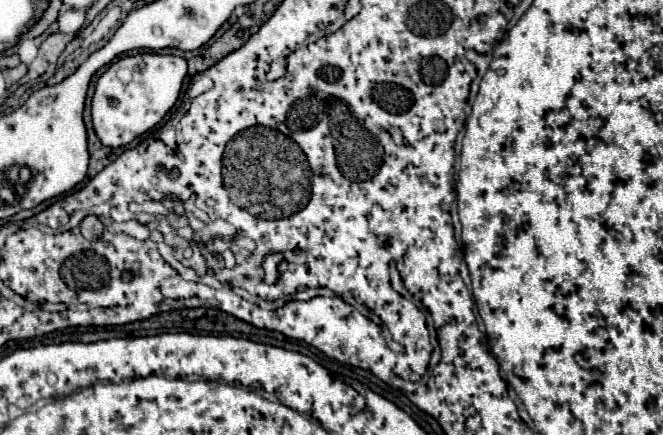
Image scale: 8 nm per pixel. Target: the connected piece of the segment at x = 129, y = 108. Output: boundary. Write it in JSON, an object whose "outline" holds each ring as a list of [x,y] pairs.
{"outline":[[[140,53],[134,57],[122,57],[112,63],[100,75],[92,97],[92,125],[102,145],[128,145],[138,135],[158,125],[180,95],[186,69],[188,65],[182,57],[160,53]]]}

